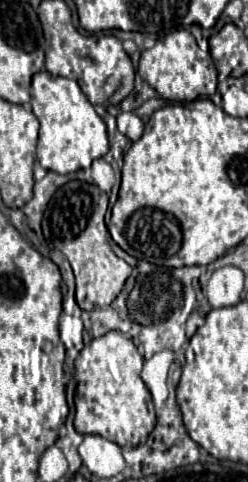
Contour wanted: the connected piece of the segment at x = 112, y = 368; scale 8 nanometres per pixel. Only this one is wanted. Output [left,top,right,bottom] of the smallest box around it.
[74,332,156,446]

